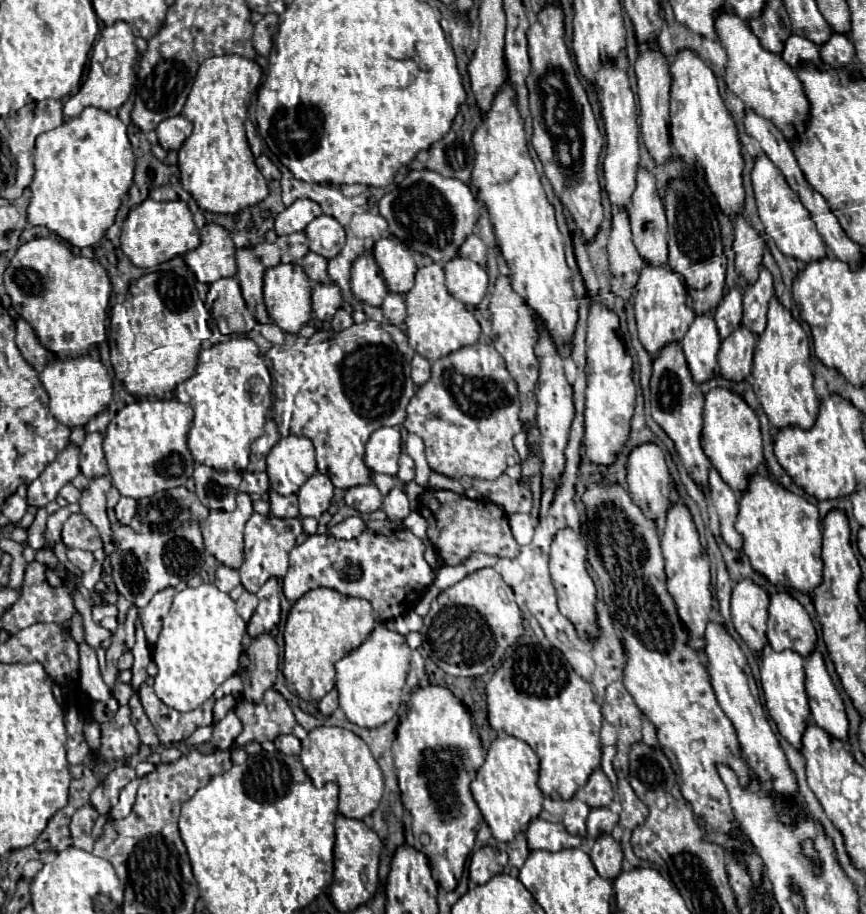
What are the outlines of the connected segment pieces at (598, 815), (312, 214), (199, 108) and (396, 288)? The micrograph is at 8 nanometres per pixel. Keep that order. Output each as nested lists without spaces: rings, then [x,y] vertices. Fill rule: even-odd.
[[[598,807],[592,809],[588,819],[586,819],[586,829],[588,829],[588,837],[596,839],[598,835],[604,833],[612,833],[614,825],[618,823],[618,815],[612,813],[608,807]]]
[[[298,199],[276,217],[276,233],[292,235],[292,233],[304,231],[306,225],[320,215],[322,215],[322,209],[318,207],[318,203],[314,203],[312,199]]]
[[[240,55],[208,57],[200,63],[192,91],[182,115],[192,121],[194,131],[178,151],[182,187],[194,197],[202,211],[234,215],[246,207],[258,205],[270,193],[264,175],[254,163],[246,138],[244,121],[248,105],[262,79],[256,61]]]
[[[378,239],[372,251],[390,293],[406,295],[414,287],[416,261],[412,253],[394,239]]]

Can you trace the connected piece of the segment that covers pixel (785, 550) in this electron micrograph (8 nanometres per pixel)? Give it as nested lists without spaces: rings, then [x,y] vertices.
[[[756,475],[740,497],[736,529],[744,537],[742,551],[748,555],[752,567],[774,587],[812,593],[822,583],[822,525],[816,505],[786,491],[768,475]]]

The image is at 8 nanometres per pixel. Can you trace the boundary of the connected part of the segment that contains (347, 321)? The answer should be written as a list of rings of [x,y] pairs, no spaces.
[[[338,309],[336,315],[334,315],[334,319],[332,319],[332,329],[334,329],[334,331],[342,331],[342,329],[352,327],[352,325],[354,325],[354,321],[352,321],[350,311],[346,311],[346,309]]]

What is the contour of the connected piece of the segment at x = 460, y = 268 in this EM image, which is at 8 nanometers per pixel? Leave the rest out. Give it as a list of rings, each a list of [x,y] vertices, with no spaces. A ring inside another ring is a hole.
[[[454,257],[444,265],[446,273],[446,289],[462,303],[476,307],[488,289],[488,275],[486,271],[464,257]]]

